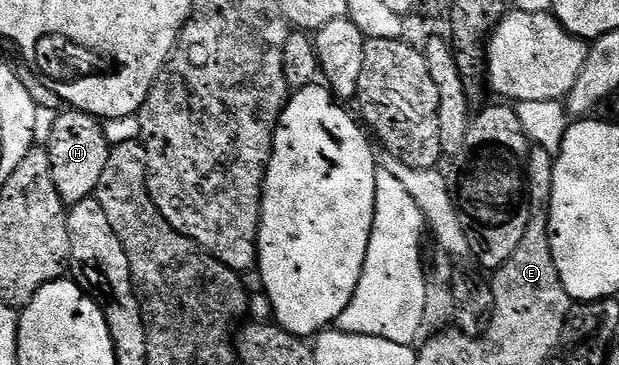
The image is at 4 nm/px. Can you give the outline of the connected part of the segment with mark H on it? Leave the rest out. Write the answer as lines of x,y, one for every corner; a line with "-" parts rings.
72,108
64,112
58,113
47,149
55,188
66,207
71,207
96,195
99,176
103,176
103,168
107,168
111,145
104,136
102,123
92,114

